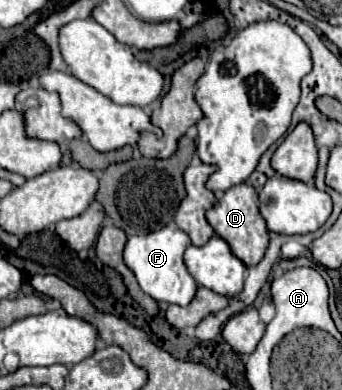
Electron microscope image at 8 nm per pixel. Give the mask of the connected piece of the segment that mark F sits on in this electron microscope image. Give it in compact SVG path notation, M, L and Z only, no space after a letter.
M175 225L153 231L149 235L131 237L125 245L125 265L135 273L141 289L147 295L151 295L155 301L165 301L185 307L191 303L191 299L197 293L197 283L189 275L183 263L183 253L189 247L189 243L191 243L189 235L177 229Z

